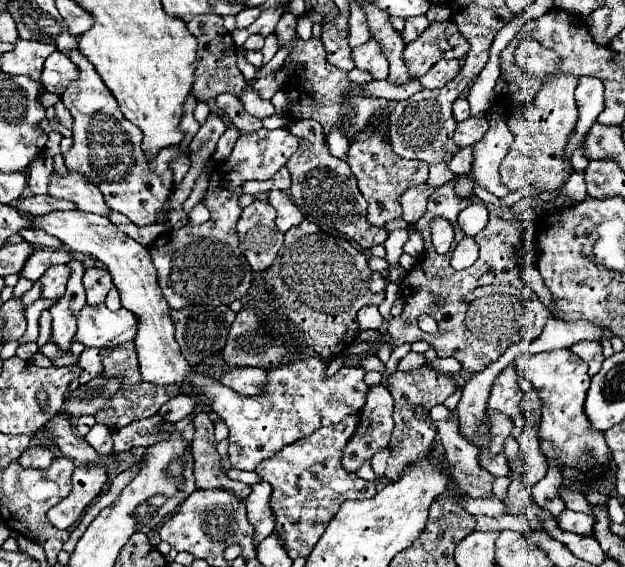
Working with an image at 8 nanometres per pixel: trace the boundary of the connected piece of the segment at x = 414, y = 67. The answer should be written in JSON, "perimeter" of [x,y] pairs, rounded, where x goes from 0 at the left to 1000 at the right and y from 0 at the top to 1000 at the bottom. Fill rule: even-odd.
{"perimeter":[[[725,39],[686,46],[661,78],[648,81],[645,106],[658,141],[670,141],[693,113],[709,102],[741,102],[750,88],[744,67],[731,56]]]}

